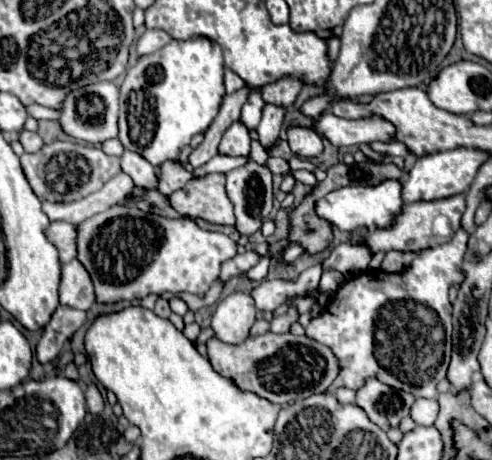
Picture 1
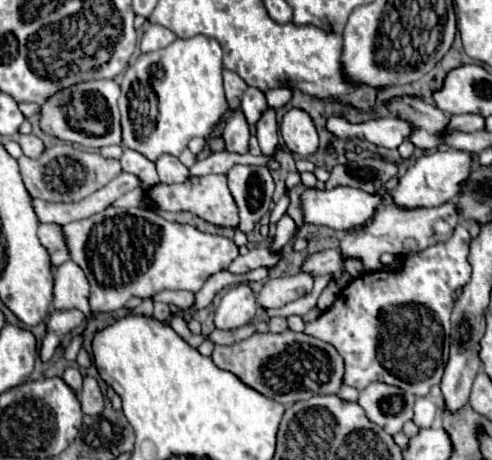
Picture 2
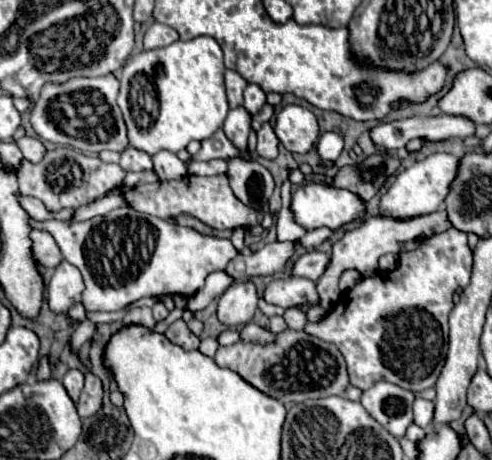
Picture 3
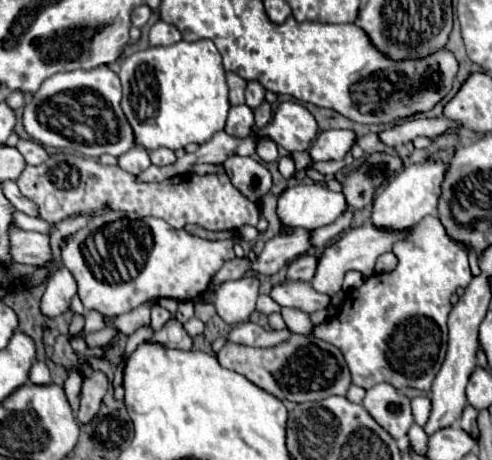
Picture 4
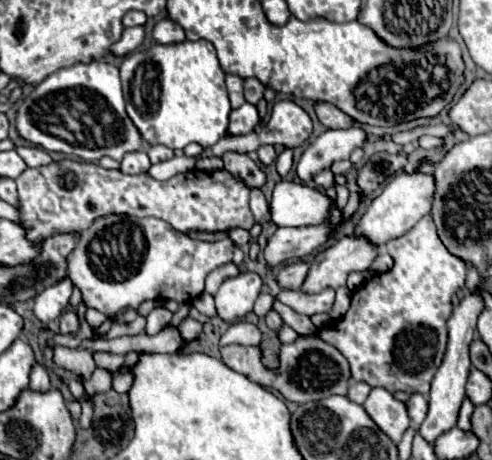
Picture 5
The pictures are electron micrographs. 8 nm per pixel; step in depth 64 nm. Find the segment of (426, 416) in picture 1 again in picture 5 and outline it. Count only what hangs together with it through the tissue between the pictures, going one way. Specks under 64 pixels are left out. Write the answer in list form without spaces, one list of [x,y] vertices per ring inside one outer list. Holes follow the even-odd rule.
[[[412,394],[406,402],[406,408],[408,408],[408,416],[410,416],[412,424],[418,428],[428,412],[428,400],[422,394]]]

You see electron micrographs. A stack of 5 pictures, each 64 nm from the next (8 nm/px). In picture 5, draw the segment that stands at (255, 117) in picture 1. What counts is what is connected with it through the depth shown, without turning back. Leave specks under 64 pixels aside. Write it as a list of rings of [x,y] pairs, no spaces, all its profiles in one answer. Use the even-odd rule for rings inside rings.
[[[246,78],[244,80],[244,98],[246,98],[246,102],[256,104],[262,96],[264,96],[264,84],[260,84],[260,80],[256,80],[256,78]]]

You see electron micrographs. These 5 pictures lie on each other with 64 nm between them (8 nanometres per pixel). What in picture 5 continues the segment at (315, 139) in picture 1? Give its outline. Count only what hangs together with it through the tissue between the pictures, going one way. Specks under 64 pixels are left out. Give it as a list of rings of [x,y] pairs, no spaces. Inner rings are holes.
[[[280,100],[274,104],[268,122],[264,124],[260,136],[262,144],[280,144],[286,148],[296,148],[308,140],[312,134],[310,116],[292,100]]]

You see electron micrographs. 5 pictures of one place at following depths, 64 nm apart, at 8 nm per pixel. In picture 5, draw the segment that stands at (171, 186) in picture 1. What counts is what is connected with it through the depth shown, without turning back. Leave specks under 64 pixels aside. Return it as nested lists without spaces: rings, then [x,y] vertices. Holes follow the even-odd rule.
[[[156,144],[156,146],[148,146],[148,148],[146,148],[146,154],[150,156],[152,164],[158,164],[158,162],[170,160],[170,158],[174,156],[174,152],[172,152],[170,148],[164,148],[164,146],[160,146],[160,144]]]

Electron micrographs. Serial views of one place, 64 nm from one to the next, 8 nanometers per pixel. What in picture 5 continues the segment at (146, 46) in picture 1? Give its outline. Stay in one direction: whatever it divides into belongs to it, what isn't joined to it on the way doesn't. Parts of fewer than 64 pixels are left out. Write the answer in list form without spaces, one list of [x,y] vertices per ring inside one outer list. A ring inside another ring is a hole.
[[[164,18],[156,24],[154,28],[154,40],[160,44],[174,44],[174,42],[184,42],[184,28],[180,28],[180,24],[176,24],[170,18]]]

